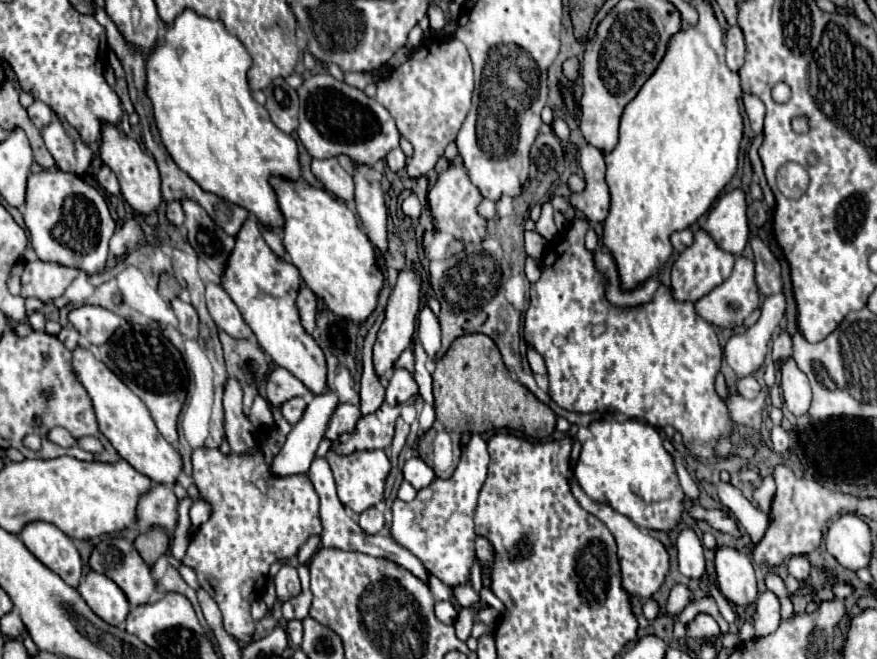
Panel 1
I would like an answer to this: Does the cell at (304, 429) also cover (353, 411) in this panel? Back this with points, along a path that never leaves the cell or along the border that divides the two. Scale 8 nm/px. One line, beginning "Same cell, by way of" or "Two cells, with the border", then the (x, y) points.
Two cells, with the border (324, 439), (324, 433), (327, 429), (328, 421), (331, 419), (332, 413), (336, 410), (336, 405), (339, 405), (340, 403)

